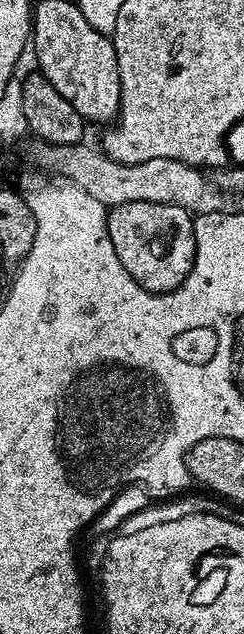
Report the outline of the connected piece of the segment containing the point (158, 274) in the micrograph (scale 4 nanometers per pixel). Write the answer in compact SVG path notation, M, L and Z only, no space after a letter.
M124 203L106 213L106 226L124 271L149 293L167 293L186 281L196 255L194 217L187 209L168 203Z

